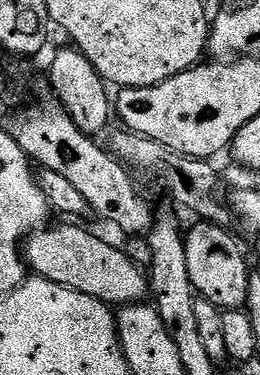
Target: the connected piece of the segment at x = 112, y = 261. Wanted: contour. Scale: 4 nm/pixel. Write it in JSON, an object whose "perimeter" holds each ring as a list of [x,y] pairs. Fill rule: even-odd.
{"perimeter":[[[62,223],[39,229],[24,242],[24,260],[37,276],[60,283],[72,291],[92,295],[111,307],[125,307],[145,302],[146,276],[128,259],[121,248],[109,245],[102,237],[81,229],[78,223]]]}

